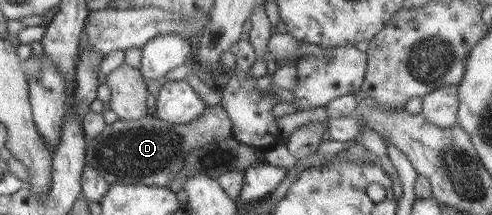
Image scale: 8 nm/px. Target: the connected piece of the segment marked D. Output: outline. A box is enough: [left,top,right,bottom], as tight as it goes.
[86,106,232,187]

